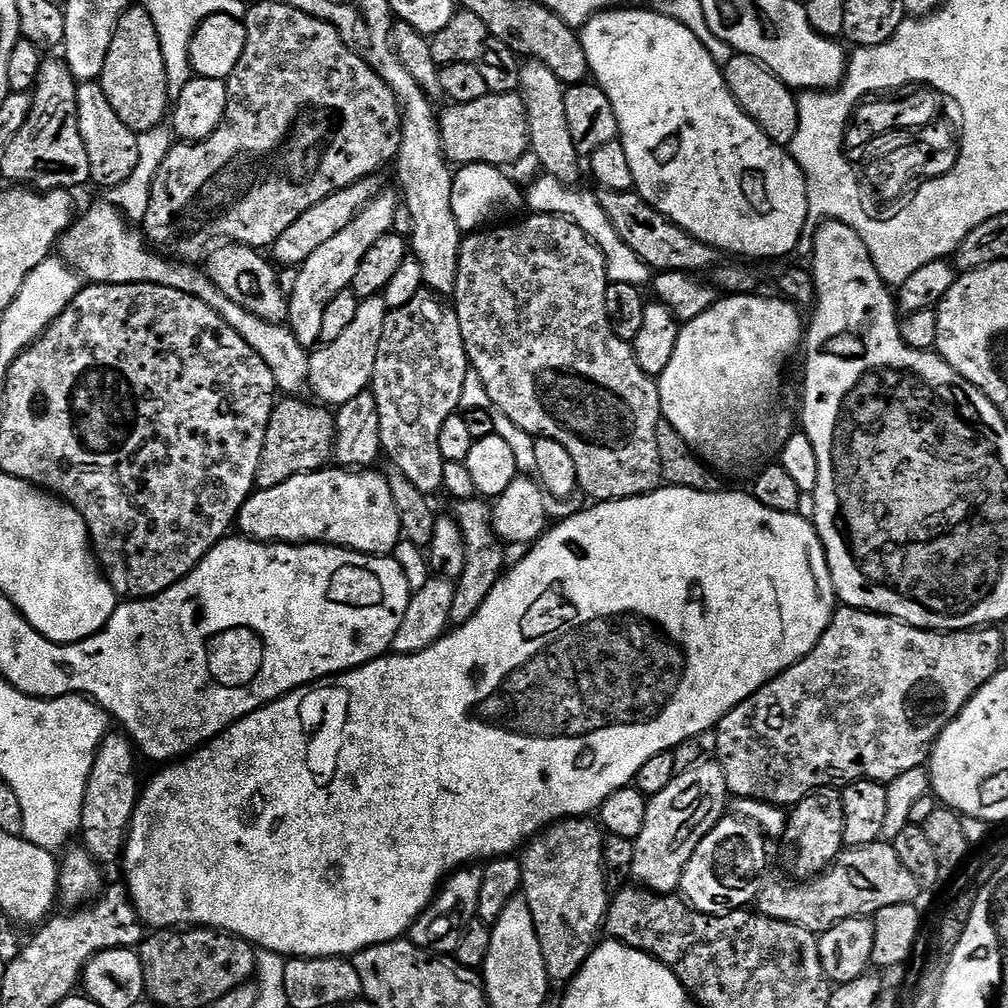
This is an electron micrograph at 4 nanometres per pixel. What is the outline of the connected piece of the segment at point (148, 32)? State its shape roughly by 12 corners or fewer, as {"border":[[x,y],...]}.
{"border":[[143,6],[118,18],[99,81],[137,134],[170,112],[166,62]]}

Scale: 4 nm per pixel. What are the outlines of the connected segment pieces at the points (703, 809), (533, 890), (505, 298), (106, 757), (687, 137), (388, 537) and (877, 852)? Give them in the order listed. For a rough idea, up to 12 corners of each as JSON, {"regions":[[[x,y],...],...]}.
{"regions":[[[705,759],[648,801],[631,879],[675,893],[726,815],[724,771]],[[569,816],[527,841],[522,895],[553,985],[601,939],[605,833]],[[561,216],[460,242],[490,402],[596,502],[661,487],[660,385]],[[109,731],[86,782],[78,836],[121,859],[142,791],[137,749]],[[663,11],[578,32],[634,188],[733,257],[800,244],[806,178]],[[328,466],[253,491],[265,544],[395,553],[387,475]],[[891,842],[845,847],[800,883],[765,883],[759,915],[823,934],[916,904]]]}

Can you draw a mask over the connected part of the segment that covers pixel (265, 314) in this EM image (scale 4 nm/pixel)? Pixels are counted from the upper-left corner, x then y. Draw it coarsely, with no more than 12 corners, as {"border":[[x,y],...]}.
{"border":[[224,242],[206,271],[230,302],[268,324],[288,319],[273,261]]}

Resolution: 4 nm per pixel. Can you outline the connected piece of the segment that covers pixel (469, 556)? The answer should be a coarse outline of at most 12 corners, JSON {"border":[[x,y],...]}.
{"border":[[487,499],[458,500],[466,570],[452,624],[470,622],[504,575],[506,545]]}

